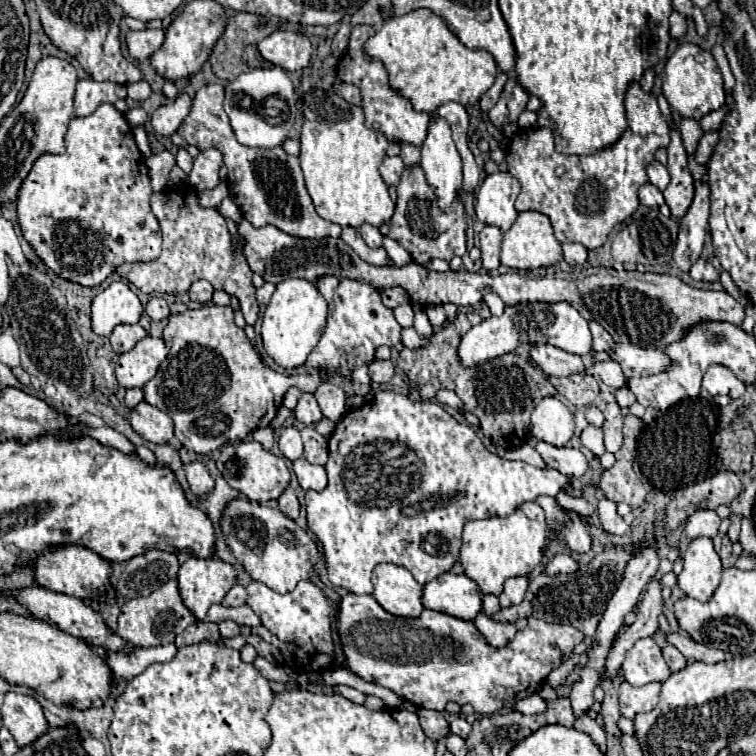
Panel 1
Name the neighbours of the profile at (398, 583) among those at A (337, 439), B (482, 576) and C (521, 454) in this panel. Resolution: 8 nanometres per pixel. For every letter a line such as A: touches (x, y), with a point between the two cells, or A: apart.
A: touches (398, 565)
B: apart
C: apart

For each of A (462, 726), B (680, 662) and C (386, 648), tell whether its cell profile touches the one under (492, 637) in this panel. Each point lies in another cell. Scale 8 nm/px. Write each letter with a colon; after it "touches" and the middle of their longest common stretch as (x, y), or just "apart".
A: apart
B: apart
C: touches (486, 638)

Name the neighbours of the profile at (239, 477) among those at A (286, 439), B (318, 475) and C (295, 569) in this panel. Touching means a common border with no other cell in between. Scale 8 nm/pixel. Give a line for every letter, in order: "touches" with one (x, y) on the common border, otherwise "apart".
A: touches (284, 457)
B: touches (291, 471)
C: touches (256, 501)

